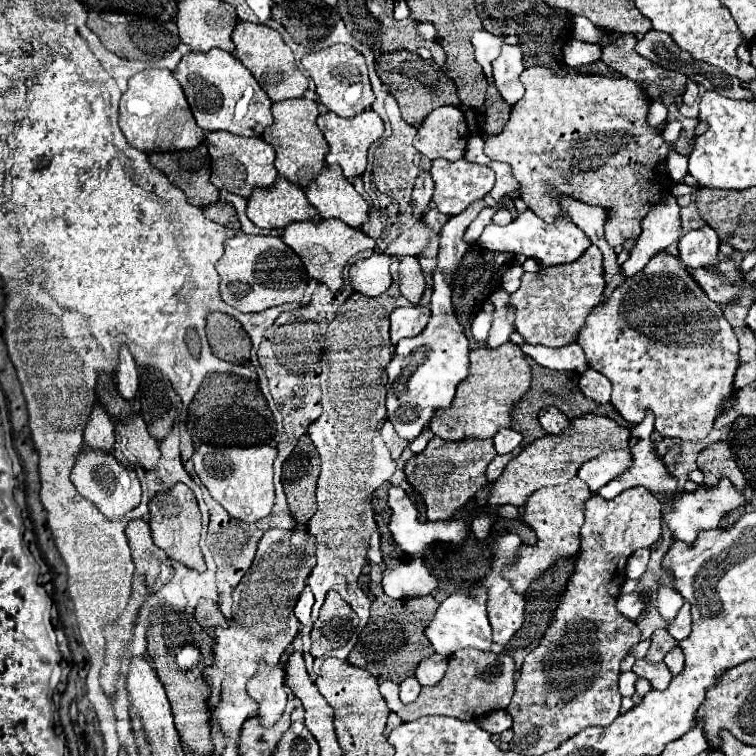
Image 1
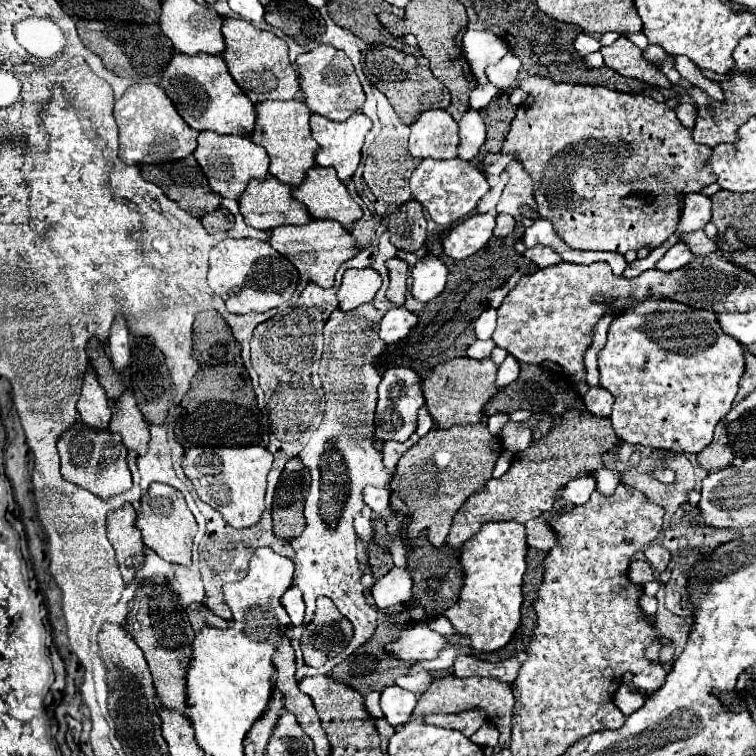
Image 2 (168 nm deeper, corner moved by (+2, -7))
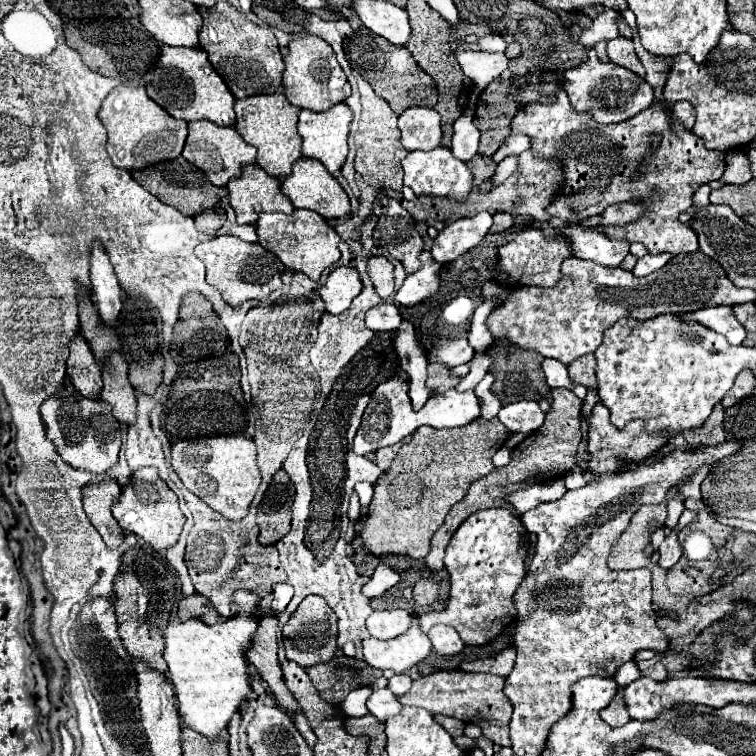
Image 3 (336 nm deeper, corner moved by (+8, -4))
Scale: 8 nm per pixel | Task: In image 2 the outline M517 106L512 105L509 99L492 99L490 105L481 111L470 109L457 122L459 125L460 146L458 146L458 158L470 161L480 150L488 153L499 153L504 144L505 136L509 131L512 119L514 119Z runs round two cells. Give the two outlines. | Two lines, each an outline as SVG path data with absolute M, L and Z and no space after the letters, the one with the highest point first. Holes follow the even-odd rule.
M492 99L490 105L488 105L486 109L481 109L481 116L483 117L487 129L486 140L481 148L482 152L493 154L501 152L505 136L509 131L510 124L515 117L516 111L517 106L512 105L509 99Z
M470 109L457 122L459 125L460 146L458 146L458 158L470 161L480 152L485 143L487 129L480 111Z

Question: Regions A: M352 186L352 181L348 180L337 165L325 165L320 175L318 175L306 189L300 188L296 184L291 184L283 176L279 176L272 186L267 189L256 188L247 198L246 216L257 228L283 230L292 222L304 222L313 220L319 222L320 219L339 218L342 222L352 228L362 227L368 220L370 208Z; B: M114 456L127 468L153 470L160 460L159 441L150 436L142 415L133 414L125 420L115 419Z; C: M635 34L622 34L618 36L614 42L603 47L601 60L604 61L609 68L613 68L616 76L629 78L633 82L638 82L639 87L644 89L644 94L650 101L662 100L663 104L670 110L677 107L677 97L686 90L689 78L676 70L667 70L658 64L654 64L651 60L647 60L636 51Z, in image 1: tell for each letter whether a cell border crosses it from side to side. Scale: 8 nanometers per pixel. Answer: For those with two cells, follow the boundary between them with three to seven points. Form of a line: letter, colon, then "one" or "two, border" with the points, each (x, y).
A: two, border (305, 189), (305, 198), (321, 218)
B: one
C: one

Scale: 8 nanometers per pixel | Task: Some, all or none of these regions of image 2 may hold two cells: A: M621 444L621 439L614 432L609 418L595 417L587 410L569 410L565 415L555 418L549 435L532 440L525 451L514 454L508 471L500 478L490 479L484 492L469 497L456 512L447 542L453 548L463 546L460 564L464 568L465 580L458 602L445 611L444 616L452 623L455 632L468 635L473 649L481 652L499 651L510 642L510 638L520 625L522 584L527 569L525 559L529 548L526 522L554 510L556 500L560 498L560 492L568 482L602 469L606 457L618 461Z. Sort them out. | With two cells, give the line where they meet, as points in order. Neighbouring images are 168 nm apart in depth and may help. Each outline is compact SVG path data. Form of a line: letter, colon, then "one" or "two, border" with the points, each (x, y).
A: two, border (524, 524), (517, 520), (486, 522), (463, 545)

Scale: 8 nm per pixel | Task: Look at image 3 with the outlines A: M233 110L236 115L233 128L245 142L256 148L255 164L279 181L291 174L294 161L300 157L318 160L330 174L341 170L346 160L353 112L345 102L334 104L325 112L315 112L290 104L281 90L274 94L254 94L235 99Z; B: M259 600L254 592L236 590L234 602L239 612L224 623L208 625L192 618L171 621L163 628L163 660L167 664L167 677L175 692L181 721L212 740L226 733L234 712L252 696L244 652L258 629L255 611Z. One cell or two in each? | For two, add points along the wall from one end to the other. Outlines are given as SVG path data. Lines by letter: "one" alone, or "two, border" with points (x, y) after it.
A: two, border (299, 109), (296, 132), (301, 139), (301, 156)
B: one

